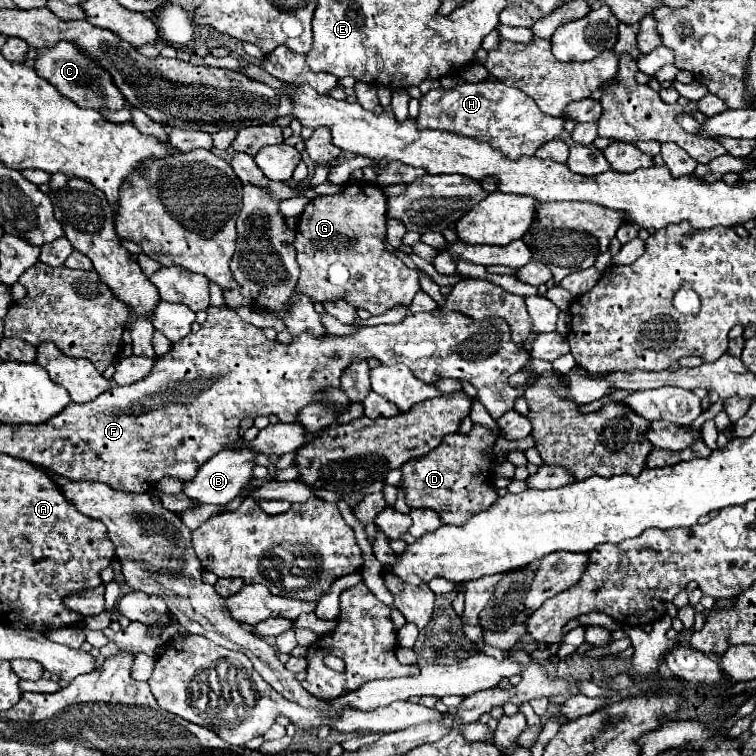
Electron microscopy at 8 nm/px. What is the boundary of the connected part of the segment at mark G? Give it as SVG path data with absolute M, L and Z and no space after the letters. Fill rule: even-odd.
M360 184L360 188L344 188L336 196L318 196L312 200L300 216L296 228L296 258L300 264L300 280L296 290L308 294L314 302L324 300L346 300L354 308L364 308L370 314L384 314L396 306L410 306L416 292L420 292L418 274L408 268L394 252L384 248L386 236L386 196L382 188Z

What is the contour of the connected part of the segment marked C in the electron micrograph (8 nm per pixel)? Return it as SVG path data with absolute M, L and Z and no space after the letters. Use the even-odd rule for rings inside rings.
M62 42L62 44L56 44L54 48L42 48L34 70L38 76L48 80L62 96L68 96L80 108L98 110L100 106L106 106L110 110L120 110L126 104L124 96L120 96L120 90L112 84L112 78L108 76L108 72L104 72L104 68L100 68L92 58L84 56L74 44Z

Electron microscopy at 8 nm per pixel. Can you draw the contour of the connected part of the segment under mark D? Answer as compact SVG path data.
M474 424L468 434L454 432L454 434L444 436L444 440L432 452L428 452L428 456L408 460L408 464L402 466L402 488L406 494L406 504L410 508L436 510L444 524L462 524L470 516L488 510L488 506L492 502L496 502L496 498L498 498L498 492L492 486L492 468L490 468L490 464L492 464L490 454L494 450L496 438L498 438L498 434L492 428L482 426L482 424Z

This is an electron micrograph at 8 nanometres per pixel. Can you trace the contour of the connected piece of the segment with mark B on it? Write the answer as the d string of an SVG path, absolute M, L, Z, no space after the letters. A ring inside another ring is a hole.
M220 450L216 456L212 456L208 462L204 462L196 476L188 482L182 482L182 492L194 502L192 508L202 506L202 504L214 504L214 506L222 506L232 502L240 488L244 488L248 484L248 480L252 480L252 468L254 468L254 452L248 450Z

